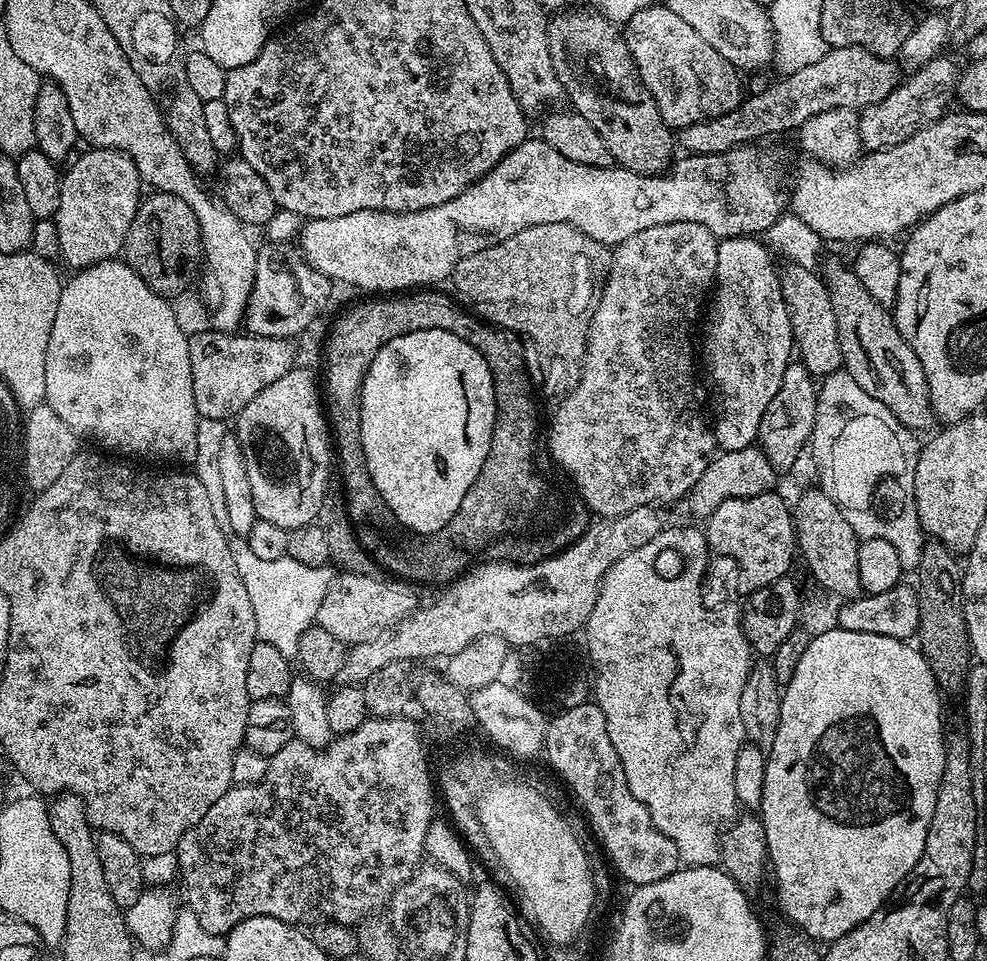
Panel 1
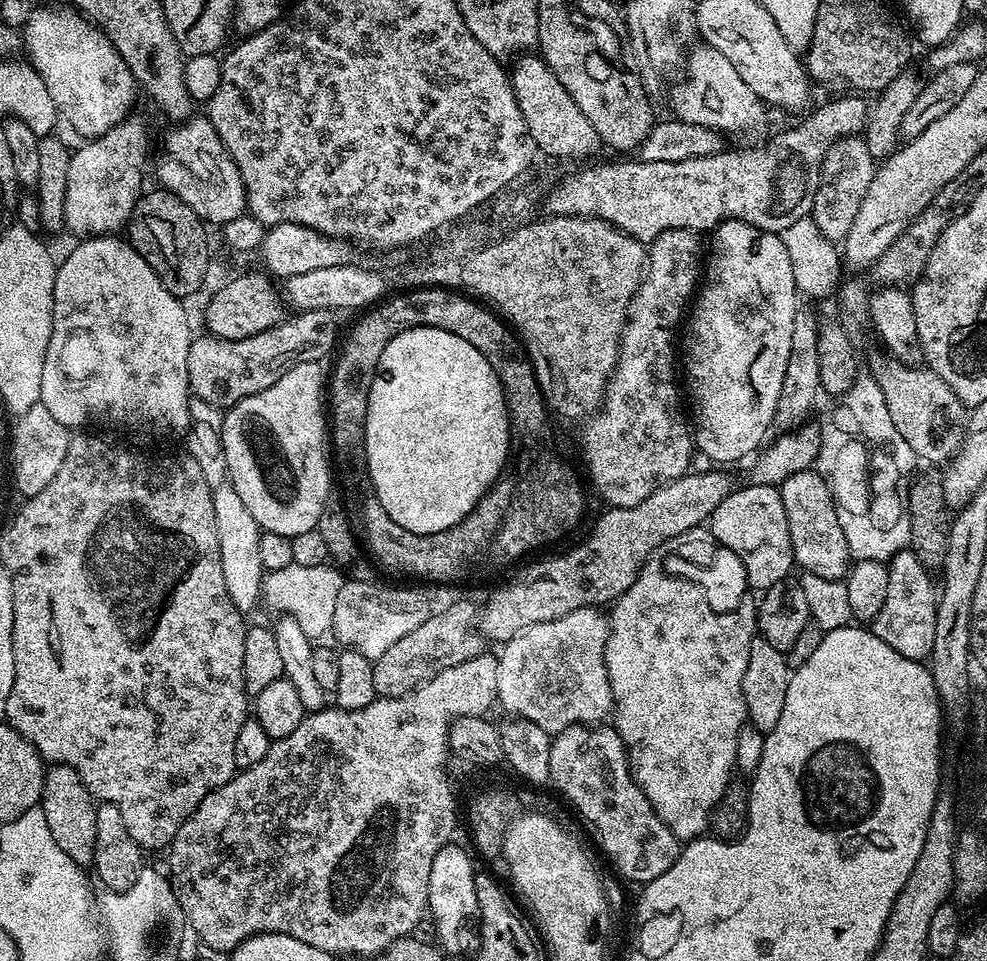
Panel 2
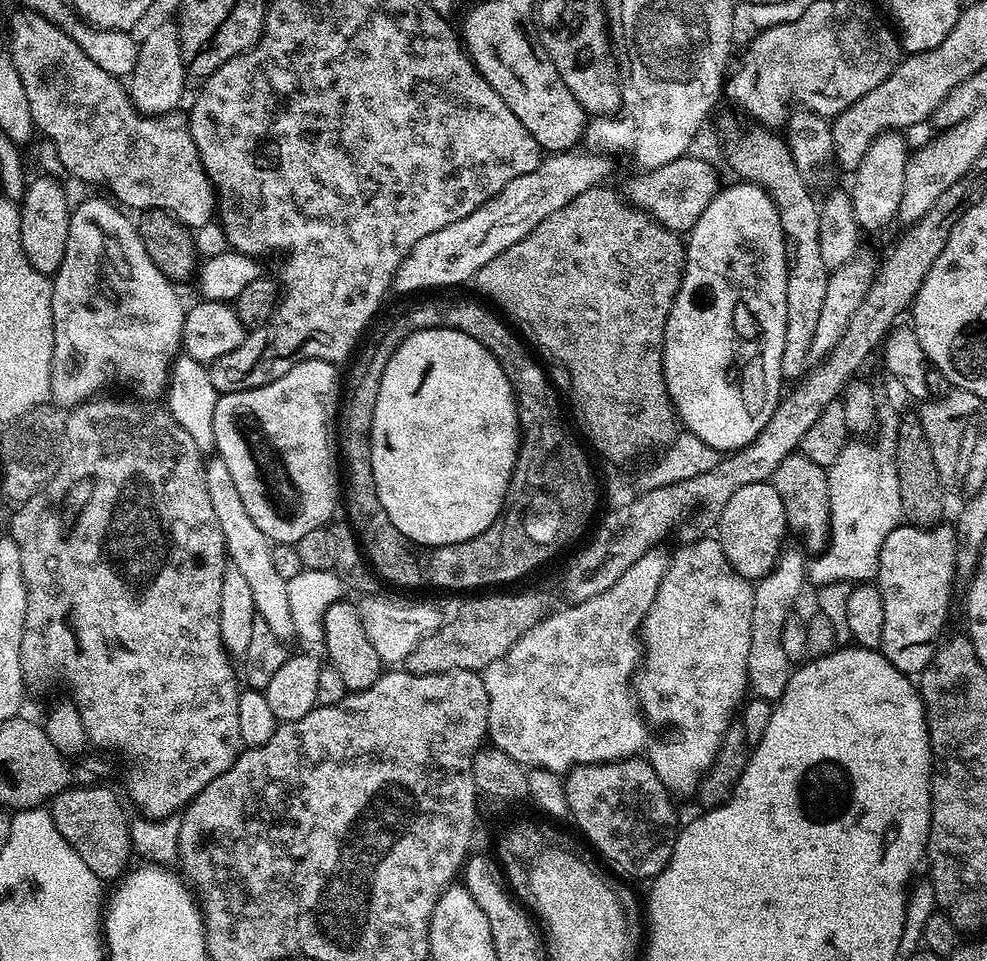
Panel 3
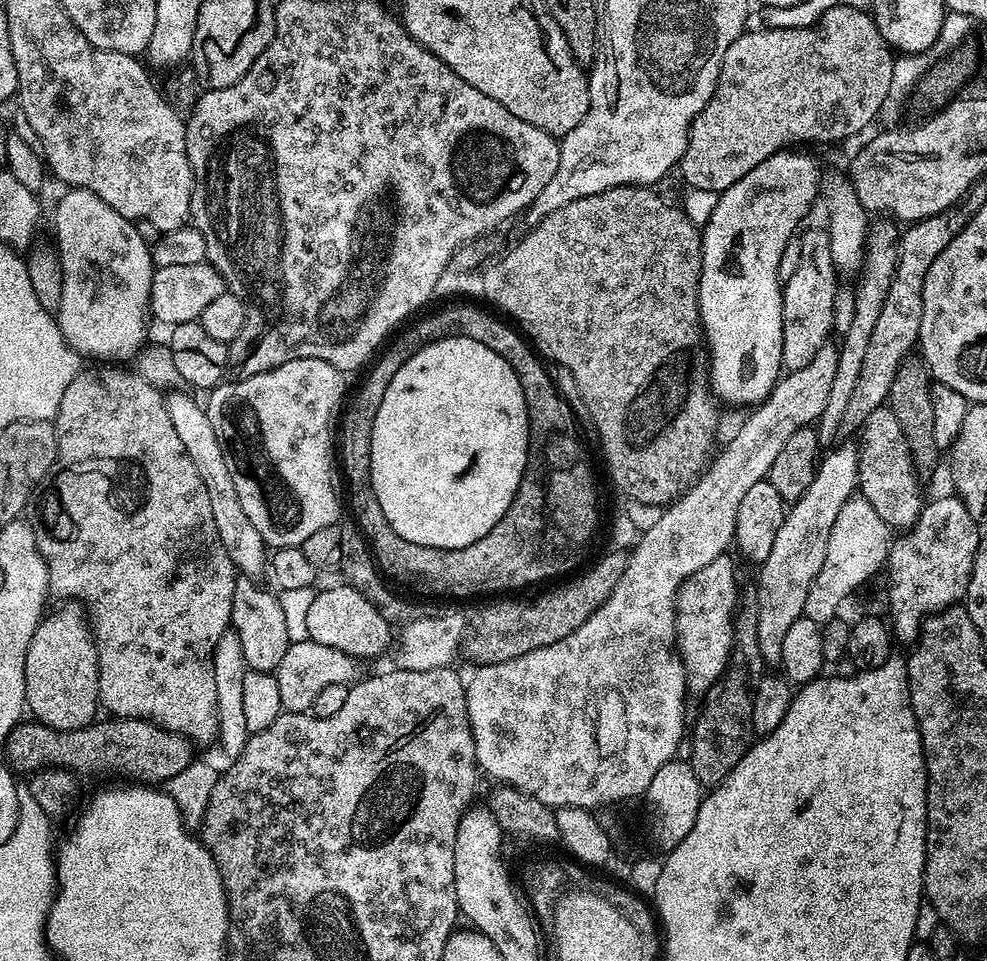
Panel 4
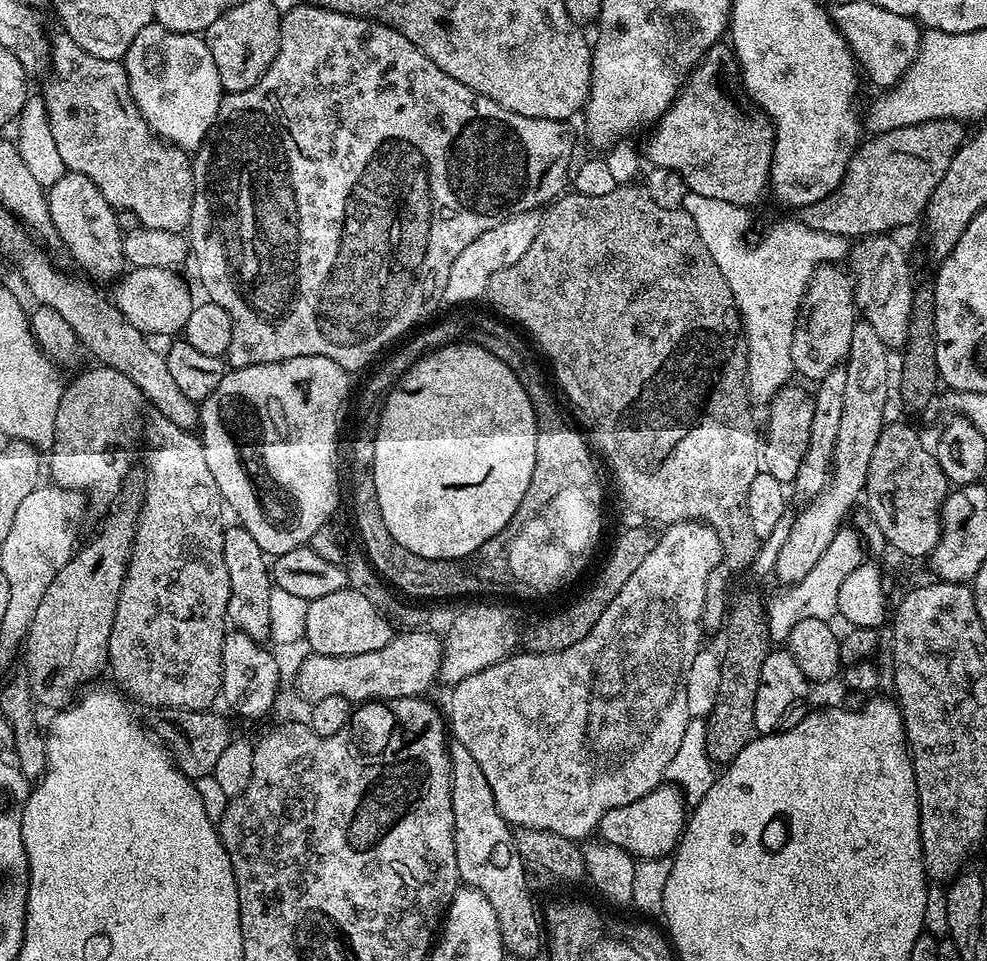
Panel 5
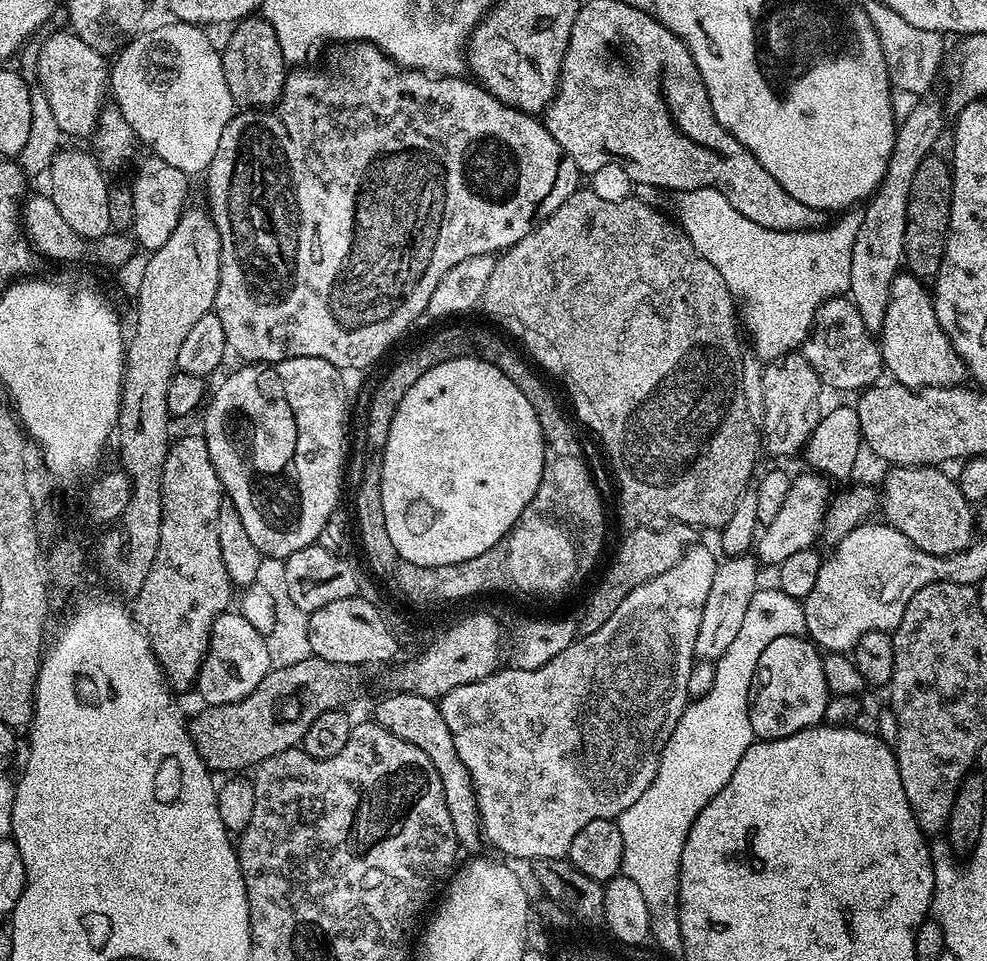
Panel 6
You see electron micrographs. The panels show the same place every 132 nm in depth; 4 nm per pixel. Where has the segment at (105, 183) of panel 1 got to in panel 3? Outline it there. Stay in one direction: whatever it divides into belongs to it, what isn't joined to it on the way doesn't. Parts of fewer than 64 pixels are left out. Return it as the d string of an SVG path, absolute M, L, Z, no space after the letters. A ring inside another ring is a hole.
M179 23L156 24L148 32L148 37L139 41L137 61L126 87L128 95L136 104L137 110L145 116L161 116L177 111L184 96L186 69L180 49Z

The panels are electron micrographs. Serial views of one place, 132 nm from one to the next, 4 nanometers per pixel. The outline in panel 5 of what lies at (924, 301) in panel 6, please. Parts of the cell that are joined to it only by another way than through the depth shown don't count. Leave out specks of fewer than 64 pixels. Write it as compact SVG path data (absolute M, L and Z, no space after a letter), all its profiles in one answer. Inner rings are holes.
M873 234L853 243L850 248L850 279L859 315L874 326L878 338L882 338L888 349L900 350L908 342L914 283L908 256L903 246L895 244L892 238L888 234Z

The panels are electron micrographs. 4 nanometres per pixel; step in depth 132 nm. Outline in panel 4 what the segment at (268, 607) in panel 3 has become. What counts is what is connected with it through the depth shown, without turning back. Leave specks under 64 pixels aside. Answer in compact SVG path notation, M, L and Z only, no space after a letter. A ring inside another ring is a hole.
M172 390L165 395L167 414L174 425L174 430L178 433L178 438L182 441L182 446L186 449L186 454L190 455L198 478L202 479L202 484L206 487L210 499L210 510L213 511L214 524L218 528L222 546L226 546L226 554L230 554L232 565L243 575L259 577L259 572L261 575L266 568L264 539L251 525L250 518L242 513L237 487L231 481L230 470L227 469L226 460L218 443L217 434L210 423L207 409L201 403L199 405L190 395L180 391Z

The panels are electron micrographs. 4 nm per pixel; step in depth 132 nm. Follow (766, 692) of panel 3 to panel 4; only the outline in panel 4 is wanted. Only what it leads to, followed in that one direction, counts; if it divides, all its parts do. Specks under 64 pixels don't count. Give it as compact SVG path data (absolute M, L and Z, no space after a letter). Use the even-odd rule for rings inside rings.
M837 443L819 457L810 486L784 513L784 521L778 526L778 535L770 549L770 558L759 565L760 589L754 596L758 606L758 646L769 665L779 665L782 638L786 638L790 625L804 615L806 594L810 594L810 586L826 558L830 526L834 526L838 510L842 510L844 503L857 491L859 479L859 447L855 443Z

